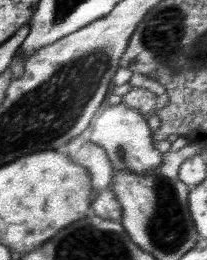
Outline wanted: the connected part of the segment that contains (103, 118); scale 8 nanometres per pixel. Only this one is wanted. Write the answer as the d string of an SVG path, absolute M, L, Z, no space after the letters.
M124 102L118 105L104 105L104 110L98 111L89 126L86 136L94 144L99 144L107 152L113 170L129 170L134 174L153 172L163 162L163 153L153 145L151 126L154 120L143 115Z

